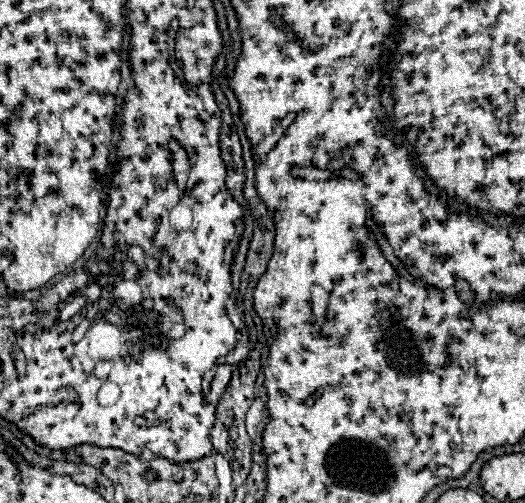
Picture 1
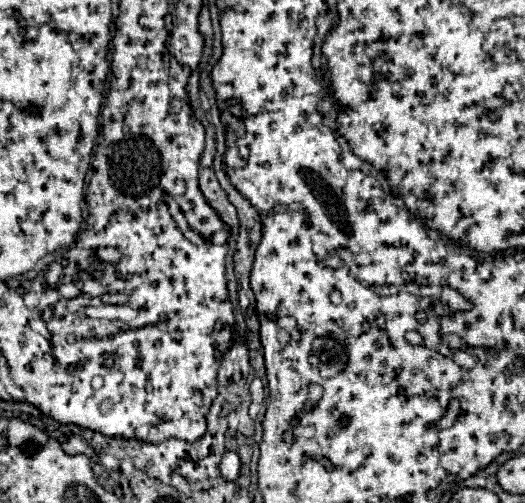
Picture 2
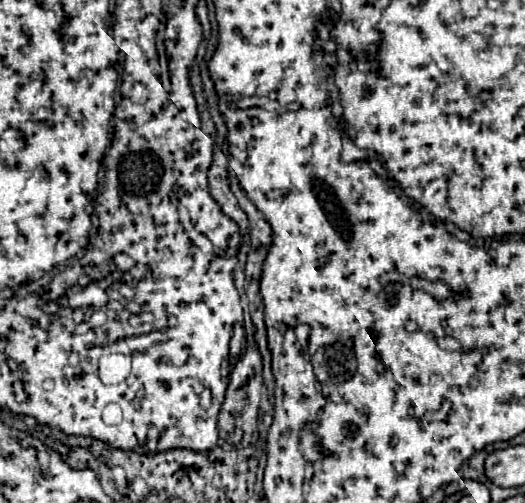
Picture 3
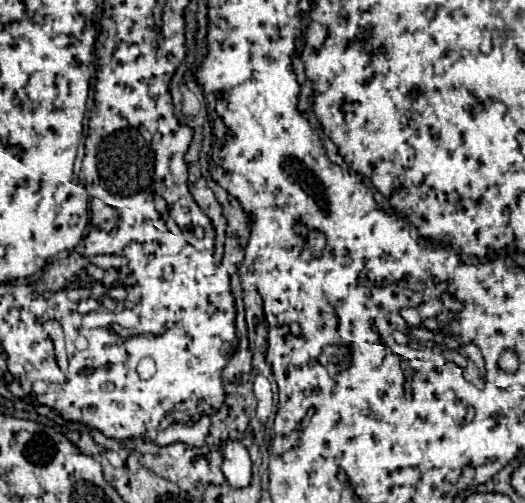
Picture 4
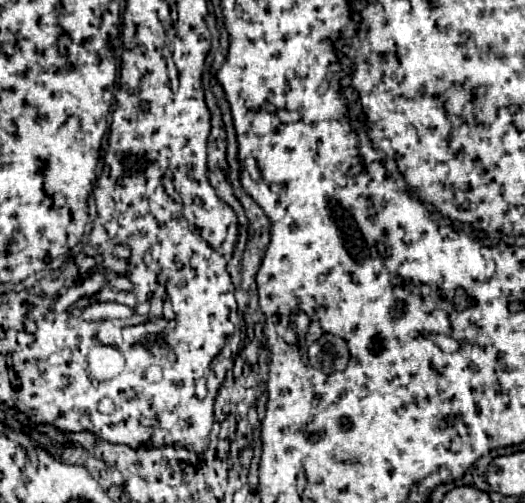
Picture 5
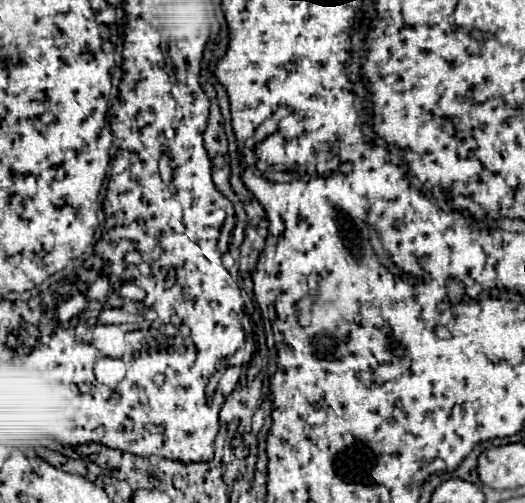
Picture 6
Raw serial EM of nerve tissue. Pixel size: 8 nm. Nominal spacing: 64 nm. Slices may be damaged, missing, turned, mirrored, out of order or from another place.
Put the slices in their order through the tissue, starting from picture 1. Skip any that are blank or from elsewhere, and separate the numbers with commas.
1, 6, 5, 3, 2, 4

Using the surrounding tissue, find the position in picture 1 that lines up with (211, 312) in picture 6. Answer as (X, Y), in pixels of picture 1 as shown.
(201, 311)

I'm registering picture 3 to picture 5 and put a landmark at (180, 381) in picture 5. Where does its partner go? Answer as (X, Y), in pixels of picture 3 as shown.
(186, 389)

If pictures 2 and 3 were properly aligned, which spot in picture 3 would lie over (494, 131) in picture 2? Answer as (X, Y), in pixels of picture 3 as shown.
(488, 123)

